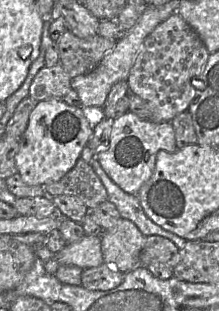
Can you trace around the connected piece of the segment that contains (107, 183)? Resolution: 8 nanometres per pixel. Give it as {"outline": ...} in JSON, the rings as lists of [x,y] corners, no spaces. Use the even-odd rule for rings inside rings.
{"outline":[[[93,158],[90,164],[104,185],[108,200],[115,205],[123,219],[133,222],[145,237],[150,235],[162,236],[171,240],[179,249],[185,246],[187,240],[155,224],[145,214],[137,195],[126,193],[117,186],[102,169],[96,159]]]}

